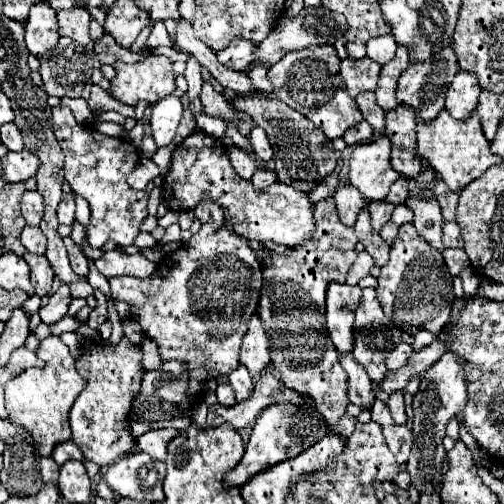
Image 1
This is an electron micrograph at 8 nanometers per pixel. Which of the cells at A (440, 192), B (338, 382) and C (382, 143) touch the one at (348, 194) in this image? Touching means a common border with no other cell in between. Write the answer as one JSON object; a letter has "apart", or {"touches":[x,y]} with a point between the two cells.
{"A":"apart","B":{"touches":[338,215]},"C":{"touches":[358,191]}}

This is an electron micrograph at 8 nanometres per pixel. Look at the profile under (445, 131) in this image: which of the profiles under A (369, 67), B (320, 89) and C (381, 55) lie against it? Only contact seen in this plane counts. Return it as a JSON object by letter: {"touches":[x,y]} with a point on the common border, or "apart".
{"A":"apart","B":"apart","C":"apart"}

